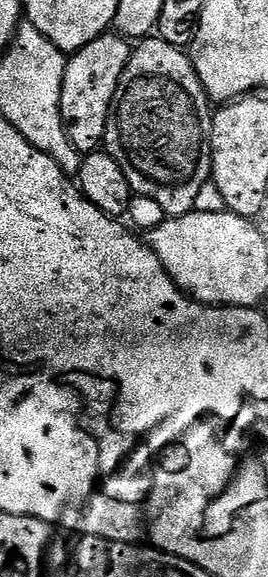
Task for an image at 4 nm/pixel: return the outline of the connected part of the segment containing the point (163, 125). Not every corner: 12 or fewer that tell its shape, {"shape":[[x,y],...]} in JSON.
{"shape":[[142,38],[103,146],[134,195],[192,214],[213,177],[192,57]]}

